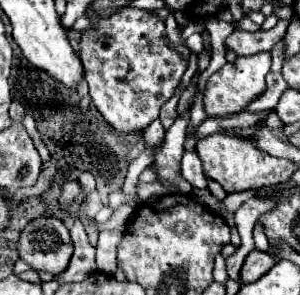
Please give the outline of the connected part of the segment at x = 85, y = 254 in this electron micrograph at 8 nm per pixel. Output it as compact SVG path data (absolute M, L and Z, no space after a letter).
M79 219L73 221L73 227L69 229L69 233L71 233L71 239L73 239L73 245L75 245L75 253L73 253L67 269L97 269L95 249L89 245L85 229L83 229Z

